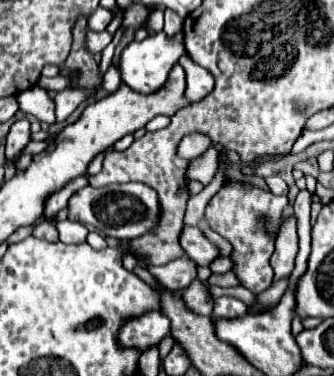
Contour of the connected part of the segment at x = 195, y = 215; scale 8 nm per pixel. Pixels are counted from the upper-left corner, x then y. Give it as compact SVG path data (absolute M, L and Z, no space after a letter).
M219 163L219 173L215 175L215 179L197 195L191 197L191 201L188 201L186 211L184 214L185 225L199 225L199 221L203 219L203 213L205 213L205 207L207 203L211 201L211 197L221 189L223 185L223 171L225 171L225 165Z

